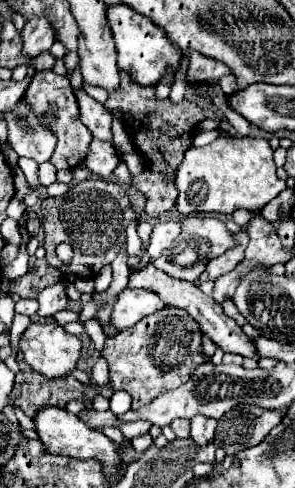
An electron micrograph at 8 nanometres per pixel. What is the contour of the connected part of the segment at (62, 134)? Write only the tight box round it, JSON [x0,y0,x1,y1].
[24,70,92,170]

